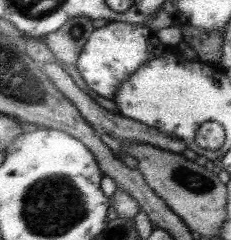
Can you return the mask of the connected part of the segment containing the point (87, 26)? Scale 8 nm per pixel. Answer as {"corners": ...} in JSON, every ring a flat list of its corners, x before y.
{"corners":[[87,16,70,18,62,25,62,28,43,38,47,48,50,48,54,56,62,60,64,64,77,66,79,54,95,29,92,21,93,19]]}

